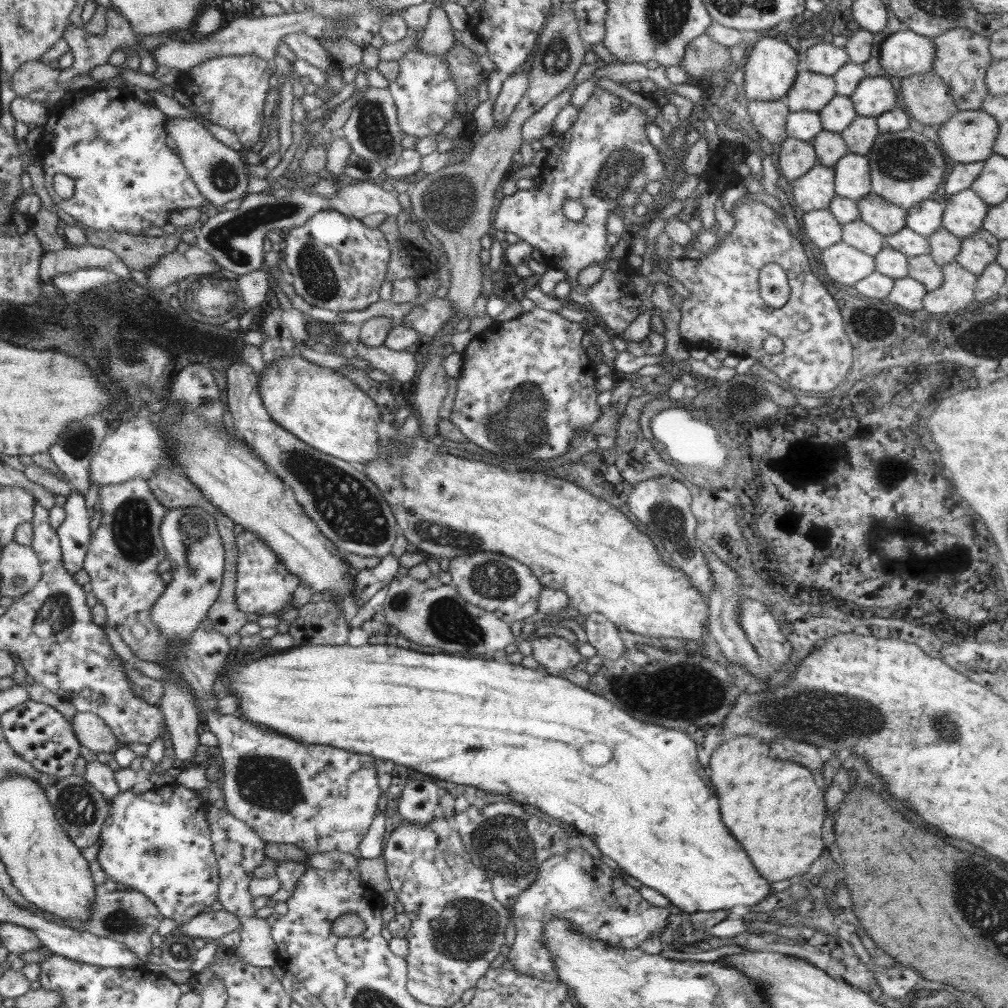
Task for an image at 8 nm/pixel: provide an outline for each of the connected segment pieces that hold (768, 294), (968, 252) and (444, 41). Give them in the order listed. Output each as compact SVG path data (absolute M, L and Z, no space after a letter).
M764 265L760 269L758 281L760 296L771 308L783 308L790 301L789 280L780 265Z
M983 227L976 230L974 236L961 238L961 249L955 261L968 272L979 275L995 262L999 251L999 240Z
M434 7L422 30L424 33L420 39L419 50L422 50L424 54L444 55L458 42L454 39L453 30L444 9Z

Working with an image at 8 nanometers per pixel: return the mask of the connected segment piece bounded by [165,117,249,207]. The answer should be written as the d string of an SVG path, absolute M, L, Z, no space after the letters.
M167 117L165 129L174 139L178 156L190 174L192 182L209 204L218 207L246 196L249 174L241 151L235 151L218 141L200 120Z

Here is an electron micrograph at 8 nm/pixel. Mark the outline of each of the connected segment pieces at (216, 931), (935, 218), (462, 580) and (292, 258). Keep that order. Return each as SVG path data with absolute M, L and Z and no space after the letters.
M209 909L195 916L190 922L180 925L176 930L190 938L220 940L224 935L240 928L240 921L235 914L224 909L216 911Z
M926 200L907 210L906 227L917 234L929 237L942 227L944 204Z
M480 550L451 558L448 572L452 576L451 584L456 587L466 602L493 612L504 622L524 620L537 612L543 584L540 584L528 566L514 558L508 558L498 552Z
M322 211L312 216L302 226L290 229L288 237L282 242L282 259L286 262L294 277L292 285L296 294L302 296L312 307L320 307L330 311L360 311L374 302L378 302L378 291L385 280L390 246L380 228L368 228L362 220L353 217L343 217L336 211Z

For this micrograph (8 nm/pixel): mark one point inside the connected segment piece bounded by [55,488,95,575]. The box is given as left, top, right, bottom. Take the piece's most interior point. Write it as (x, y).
(74, 534)

